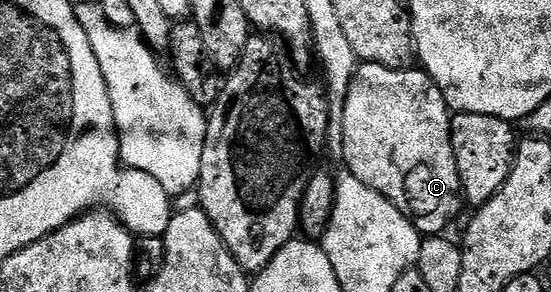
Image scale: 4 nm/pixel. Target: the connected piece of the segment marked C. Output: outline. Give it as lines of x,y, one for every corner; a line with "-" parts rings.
361,62
354,73
351,80
350,90
347,92
346,110
343,112
343,162
346,162
348,173
355,175
359,180
363,180
363,184
367,184
371,188
375,188
375,192
379,192
387,200
391,200
391,204
395,204
395,208
399,208
399,212
403,212
403,216
407,216
412,220
414,228
423,236
441,236
446,233
445,229
452,224
457,218
457,213
463,207
463,195
461,193
461,181
459,180
459,172
455,164
455,152
451,144
451,132
449,124
451,121
451,111
441,89
436,86
432,78
420,68
394,68
384,66
383,64
375,64
374,62

